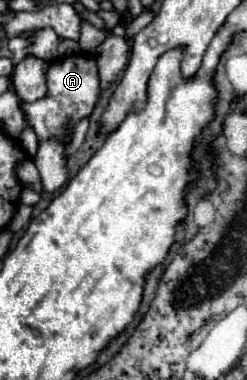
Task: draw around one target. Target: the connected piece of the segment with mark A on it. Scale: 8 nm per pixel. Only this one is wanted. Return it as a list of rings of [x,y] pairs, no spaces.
[[[85,52],[65,56],[49,64],[49,68],[45,70],[45,80],[47,80],[47,94],[31,104],[21,102],[21,110],[25,114],[27,124],[37,134],[39,142],[45,142],[49,138],[61,138],[63,144],[69,144],[75,124],[91,116],[97,104],[97,98],[101,94],[97,62],[91,54],[85,54]]]

